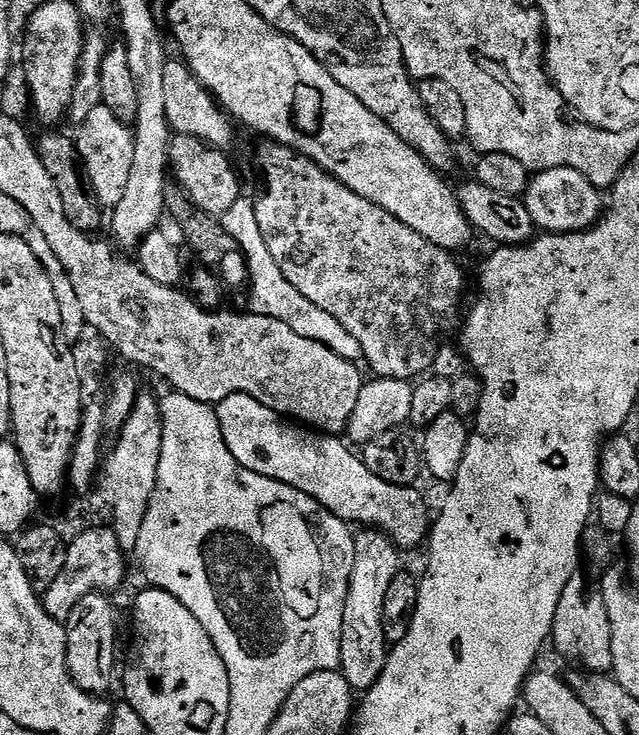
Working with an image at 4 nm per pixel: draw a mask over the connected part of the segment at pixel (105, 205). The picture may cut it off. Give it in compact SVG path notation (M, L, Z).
M108 106L94 108L84 135L77 137L77 144L84 160L85 175L103 209L113 210L127 198L136 164L136 139L133 129L116 117L115 111Z

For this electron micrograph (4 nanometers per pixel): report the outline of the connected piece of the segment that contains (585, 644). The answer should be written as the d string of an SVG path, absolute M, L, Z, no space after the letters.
M583 575L572 576L563 591L562 601L555 614L550 642L564 658L584 664L594 674L608 674L613 671L611 618L601 593L588 591Z

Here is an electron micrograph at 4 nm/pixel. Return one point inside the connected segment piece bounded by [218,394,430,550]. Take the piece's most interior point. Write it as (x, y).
(319, 465)

